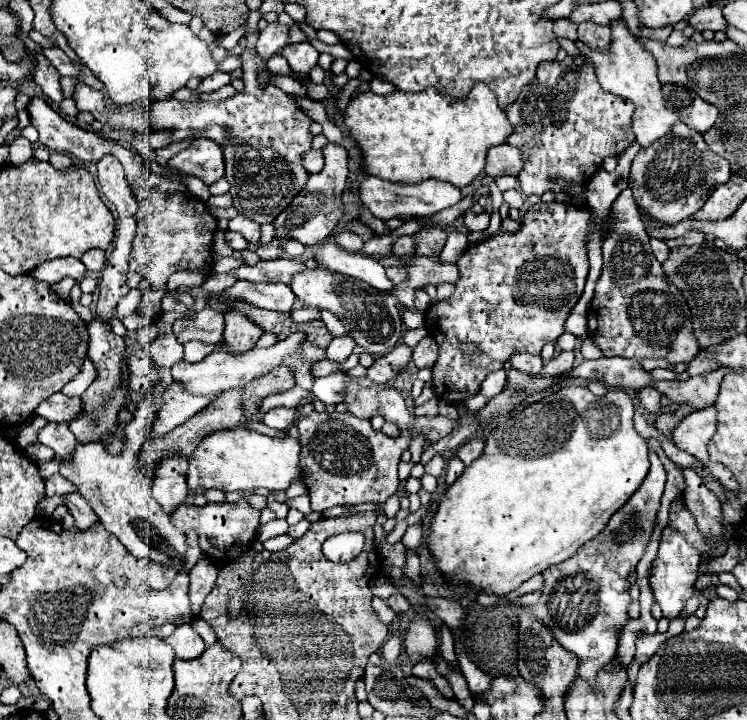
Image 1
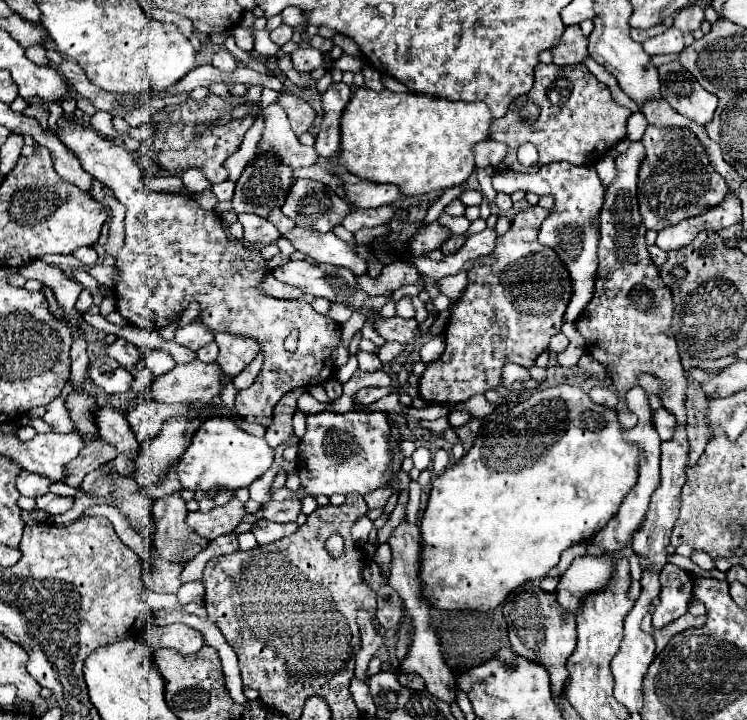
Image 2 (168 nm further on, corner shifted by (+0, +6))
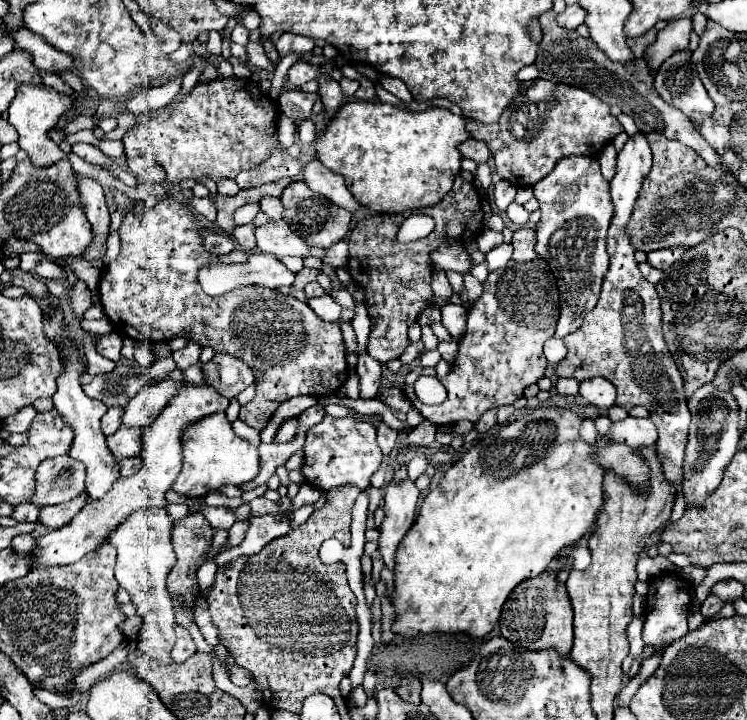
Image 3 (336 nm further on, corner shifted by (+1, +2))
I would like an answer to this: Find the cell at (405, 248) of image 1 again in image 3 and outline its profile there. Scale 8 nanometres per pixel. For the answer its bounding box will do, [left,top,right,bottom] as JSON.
[431,240,473,274]

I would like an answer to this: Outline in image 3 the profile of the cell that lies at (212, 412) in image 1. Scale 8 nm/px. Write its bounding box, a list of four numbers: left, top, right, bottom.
[39,494,87,528]

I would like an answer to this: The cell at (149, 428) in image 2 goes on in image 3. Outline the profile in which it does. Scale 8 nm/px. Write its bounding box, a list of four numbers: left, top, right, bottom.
[107,426,145,460]

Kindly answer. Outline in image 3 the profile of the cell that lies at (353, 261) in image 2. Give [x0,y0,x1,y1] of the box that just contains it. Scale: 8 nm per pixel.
[253,212,311,258]

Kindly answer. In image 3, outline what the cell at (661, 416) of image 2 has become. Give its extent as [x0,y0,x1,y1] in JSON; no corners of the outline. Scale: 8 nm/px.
[607,416,657,448]

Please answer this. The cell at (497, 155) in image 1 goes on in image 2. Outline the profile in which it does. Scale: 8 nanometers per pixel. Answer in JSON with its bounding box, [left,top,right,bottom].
[472,140,506,168]

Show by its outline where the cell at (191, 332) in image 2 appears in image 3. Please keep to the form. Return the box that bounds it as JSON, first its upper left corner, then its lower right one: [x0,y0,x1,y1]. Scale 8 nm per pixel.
[173,342,201,368]

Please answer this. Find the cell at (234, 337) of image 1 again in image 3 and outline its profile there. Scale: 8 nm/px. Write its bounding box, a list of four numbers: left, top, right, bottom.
[203,352,255,398]

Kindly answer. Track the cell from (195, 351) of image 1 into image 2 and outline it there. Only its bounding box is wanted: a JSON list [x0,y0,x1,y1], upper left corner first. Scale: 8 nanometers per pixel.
[196,342,218,362]

